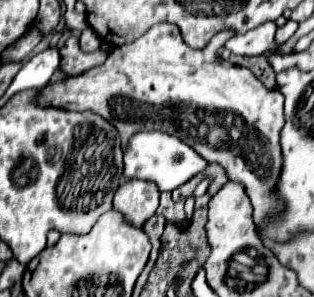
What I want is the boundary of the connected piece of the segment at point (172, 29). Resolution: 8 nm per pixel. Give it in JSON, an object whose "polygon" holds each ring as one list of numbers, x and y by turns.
{"polygon":[[158,23,130,45,116,47,104,65,54,85,48,83,42,89,40,101,42,105,66,105,70,111,100,113,118,129,124,149,130,137,138,131,162,131,176,135,194,147,194,151,200,153,208,163,222,165,230,181,244,185,246,195,254,205,254,221,260,225,262,217,274,211,272,189,282,167,280,129,284,125,284,97,278,89,266,89,250,69,234,65,218,55,218,45,224,45,232,36,234,31,222,31,204,49,192,49,182,41,180,29,176,25]]}

